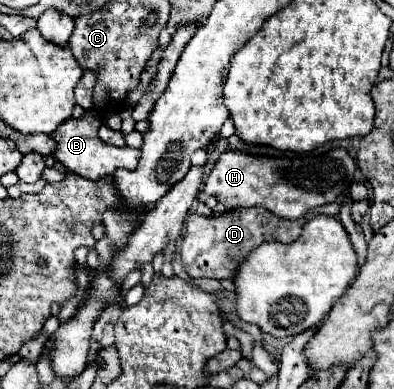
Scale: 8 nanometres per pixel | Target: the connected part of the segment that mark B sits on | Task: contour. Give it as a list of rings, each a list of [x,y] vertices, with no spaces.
[[[88,111],[82,119],[68,119],[56,133],[52,133],[52,139],[56,143],[56,151],[52,157],[62,163],[70,173],[76,173],[84,179],[100,179],[104,175],[112,175],[116,169],[134,169],[136,161],[140,157],[140,149],[132,147],[112,147],[98,137],[98,125],[100,121],[94,119],[94,111]]]

